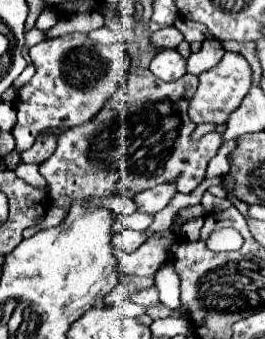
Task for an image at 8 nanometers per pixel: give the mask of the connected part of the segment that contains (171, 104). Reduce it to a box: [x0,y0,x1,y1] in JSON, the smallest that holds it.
[39,67,223,207]

